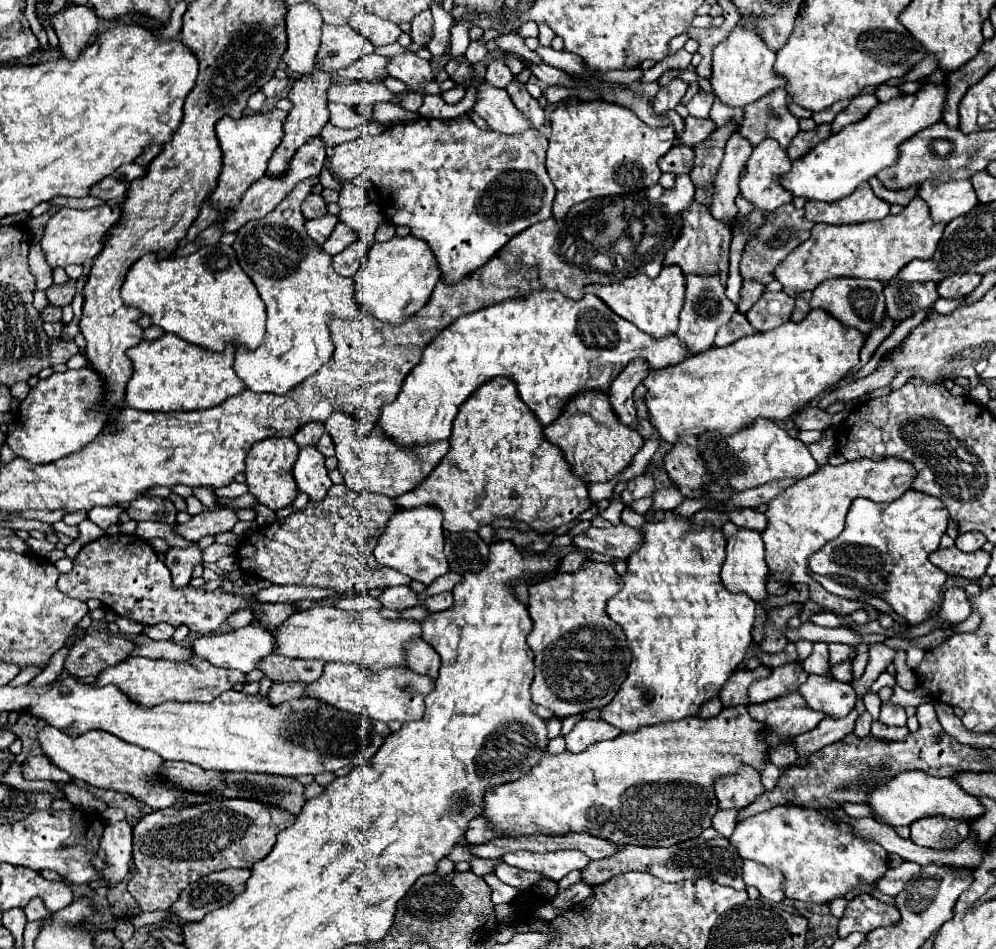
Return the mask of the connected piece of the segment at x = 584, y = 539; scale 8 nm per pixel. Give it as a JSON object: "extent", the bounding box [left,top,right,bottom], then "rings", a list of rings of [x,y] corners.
{"extent":[573,524,639,558],"rings":[[[619,524],[611,528],[591,526],[587,532],[575,536],[573,544],[613,558],[627,558],[627,554],[631,554],[631,550],[639,546],[639,528],[631,528],[627,524]]]}

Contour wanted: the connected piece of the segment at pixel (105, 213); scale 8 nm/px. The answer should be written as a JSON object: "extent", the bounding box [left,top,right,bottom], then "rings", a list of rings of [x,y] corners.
{"extent":[41,204,121,268],"rings":[[[103,204],[89,210],[71,210],[61,208],[45,226],[45,234],[41,240],[41,248],[45,252],[45,260],[51,268],[65,268],[69,264],[91,264],[93,258],[101,250],[101,242],[111,226],[119,220],[121,208],[117,204]]]}

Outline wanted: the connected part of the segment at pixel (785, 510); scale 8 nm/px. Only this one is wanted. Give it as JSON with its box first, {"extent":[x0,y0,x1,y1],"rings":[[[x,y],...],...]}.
{"extent":[763,458,915,614],"rings":[[[885,458],[879,462],[855,460],[841,466],[823,466],[815,474],[799,480],[791,488],[775,496],[765,512],[767,528],[763,530],[765,542],[765,562],[769,566],[769,580],[781,580],[787,584],[807,584],[809,598],[821,606],[821,612],[851,614],[859,608],[867,608],[863,602],[853,602],[835,594],[829,594],[819,582],[809,576],[809,558],[821,550],[831,538],[837,538],[843,530],[845,514],[851,502],[865,496],[875,502],[891,502],[903,496],[911,488],[911,478],[915,468],[909,462],[899,462],[897,458]]]}

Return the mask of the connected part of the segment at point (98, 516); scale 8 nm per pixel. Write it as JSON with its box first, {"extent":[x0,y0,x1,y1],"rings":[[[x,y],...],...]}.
{"extent":[89,506,125,530],"rings":[[[111,506],[111,508],[95,508],[95,510],[91,510],[91,514],[89,514],[89,518],[97,524],[97,526],[101,526],[103,530],[105,528],[109,528],[111,524],[117,524],[119,522],[119,516],[123,514],[125,510],[121,508],[121,506]]]}

